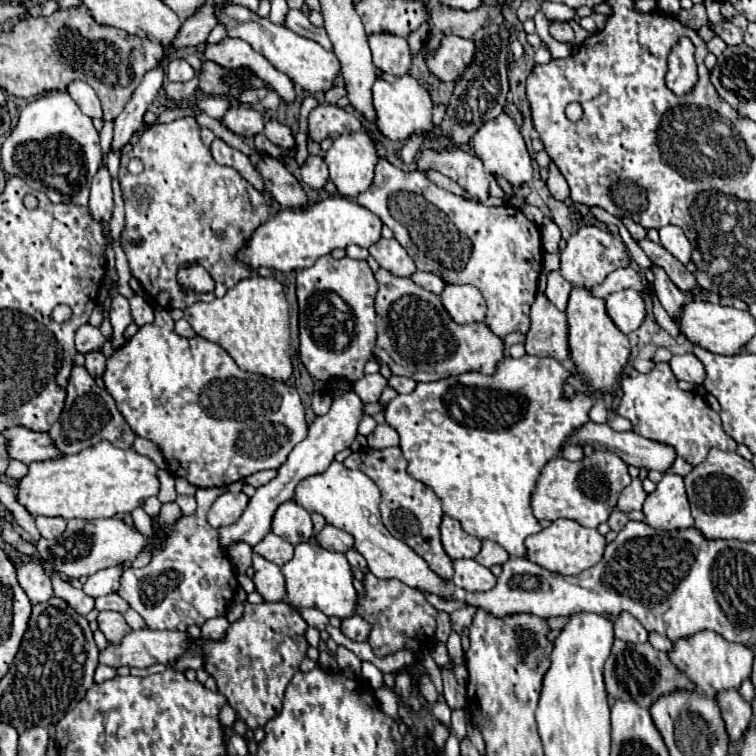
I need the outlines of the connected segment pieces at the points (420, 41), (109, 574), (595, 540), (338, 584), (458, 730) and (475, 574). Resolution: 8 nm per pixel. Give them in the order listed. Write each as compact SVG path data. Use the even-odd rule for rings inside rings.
M424 22L418 30L414 30L414 32L408 36L408 44L410 44L410 50L414 50L414 54L420 52L422 46L426 44L428 32L430 32L430 26L428 26L428 22Z
M116 564L116 566L104 568L104 570L92 574L88 578L88 582L82 586L84 594L92 596L92 598L98 598L98 596L106 596L106 594L116 592L120 588L122 570L124 570L124 564Z
M558 518L548 528L542 528L538 534L528 536L524 546L526 546L526 558L530 562L558 574L580 574L582 570L594 566L602 558L606 540L594 528L584 528L568 518Z
M306 542L298 544L294 550L294 558L282 566L282 574L286 578L286 600L298 608L318 608L326 616L348 618L354 614L356 606L356 590L352 586L352 570L344 554L334 554L324 548L314 548Z
M454 710L452 712L452 734L458 740L466 738L466 718L464 718L464 710Z
M454 560L452 584L466 592L488 592L496 586L496 576L476 560Z

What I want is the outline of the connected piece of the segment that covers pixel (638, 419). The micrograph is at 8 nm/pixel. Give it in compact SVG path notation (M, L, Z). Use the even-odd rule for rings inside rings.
M656 364L648 374L622 378L620 384L624 388L624 398L618 406L618 414L632 422L632 430L648 440L672 446L676 454L692 466L700 464L710 448L728 452L736 450L736 442L724 432L720 416L700 398L700 394L682 392L668 364Z

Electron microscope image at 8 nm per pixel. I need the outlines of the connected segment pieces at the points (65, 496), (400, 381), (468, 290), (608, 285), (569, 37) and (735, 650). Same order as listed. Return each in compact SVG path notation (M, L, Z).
M98 442L78 454L32 462L28 474L18 480L16 500L32 516L70 518L110 518L118 512L132 512L146 498L158 494L156 464L134 450L120 450L110 442Z
M390 376L388 384L396 390L396 392L412 392L416 388L416 380L406 378L406 376Z
M446 286L440 300L454 322L474 324L484 322L486 300L474 286Z
M620 268L612 274L606 276L606 280L594 288L590 288L590 294L596 296L596 298L606 298L608 294L616 292L616 290L622 290L622 288L634 288L634 290L648 290L642 282L640 282L640 276L632 270L632 268Z
M558 20L550 22L550 34L552 34L552 38L556 38L560 42L572 42L574 40L574 32L572 32L568 22L558 22Z
M702 630L672 642L672 650L668 652L668 658L678 670L682 670L696 684L696 688L700 688L704 696L710 696L710 690L720 692L728 688L738 688L740 682L750 676L754 654L744 644L726 642L720 634Z

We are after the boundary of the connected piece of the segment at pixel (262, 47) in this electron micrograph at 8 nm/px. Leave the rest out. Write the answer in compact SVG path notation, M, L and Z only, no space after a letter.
M238 4L226 6L226 10L222 10L220 22L228 26L228 36L246 40L276 70L288 74L288 78L294 80L294 84L302 86L310 94L328 92L334 86L334 78L338 76L338 60L334 58L332 52L324 50L318 42L298 36L292 30L286 30L286 26L282 26L282 24L274 24L266 18L260 18L258 14L246 10L244 6L238 6Z

